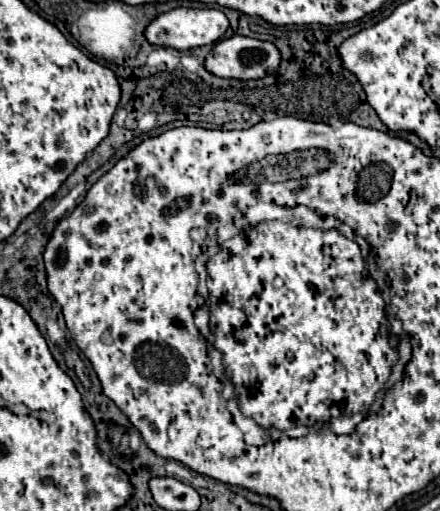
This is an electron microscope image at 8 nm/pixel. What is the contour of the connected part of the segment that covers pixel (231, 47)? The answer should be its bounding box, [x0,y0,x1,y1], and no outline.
[205,36,279,80]

